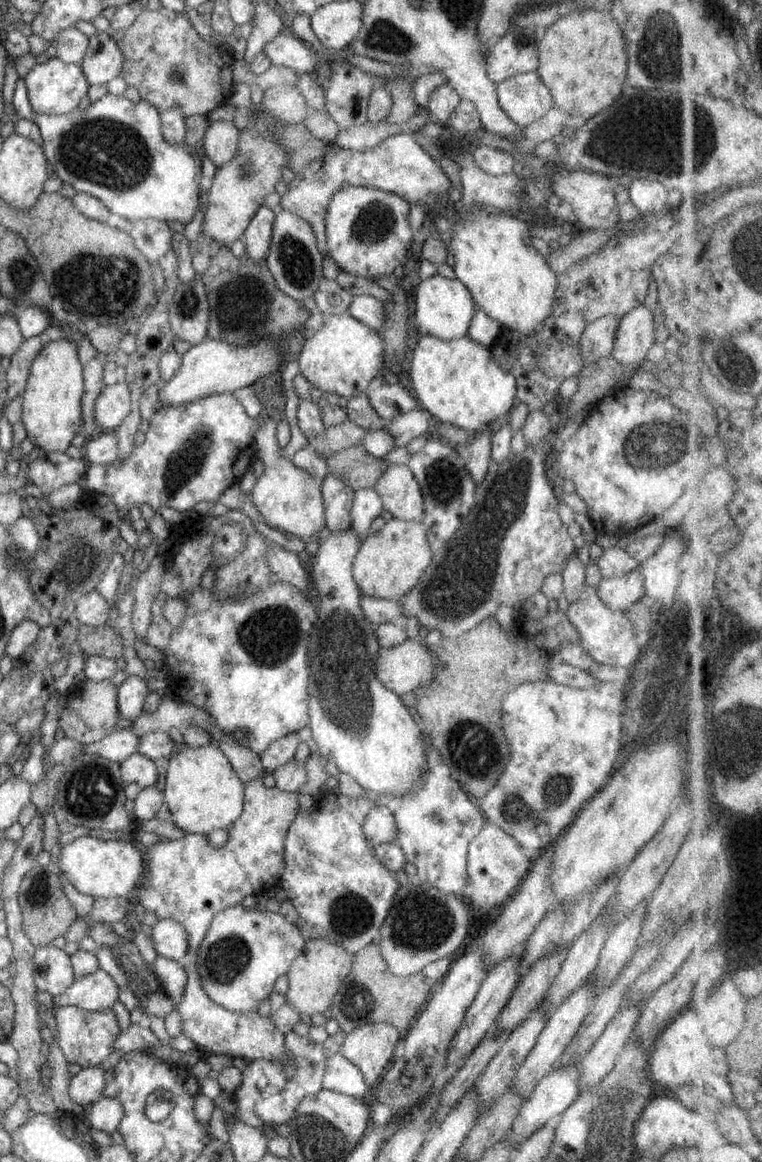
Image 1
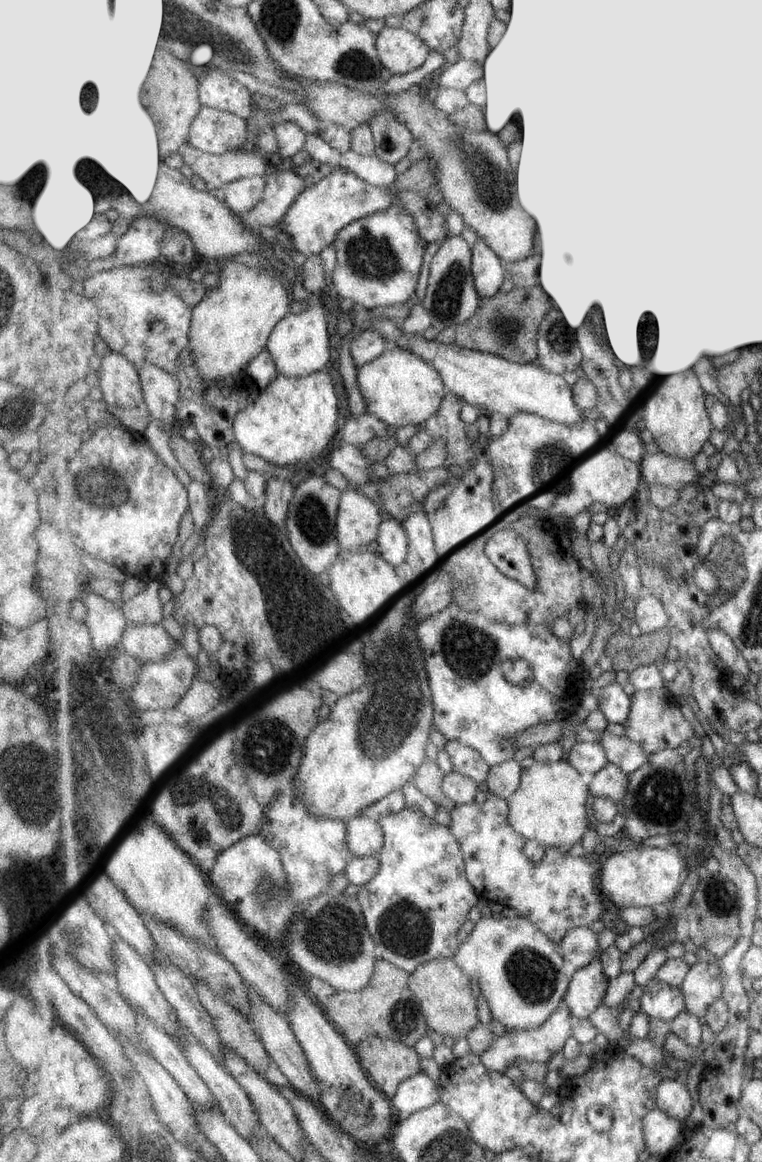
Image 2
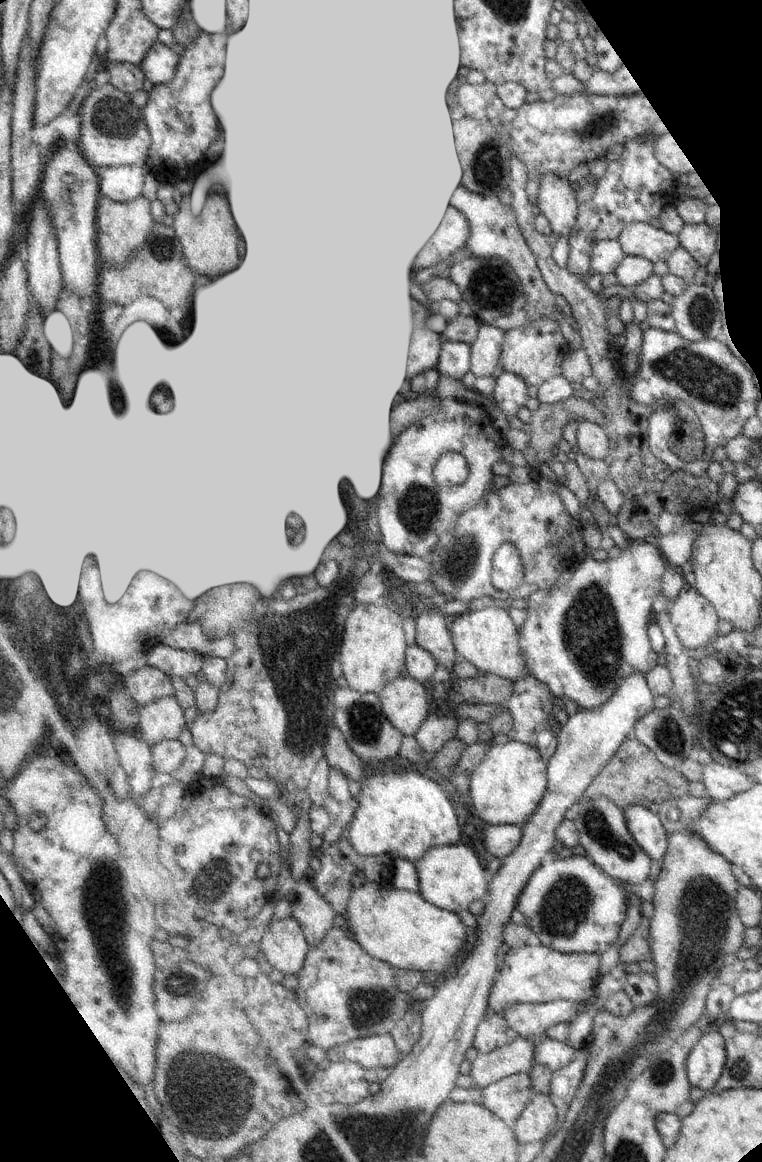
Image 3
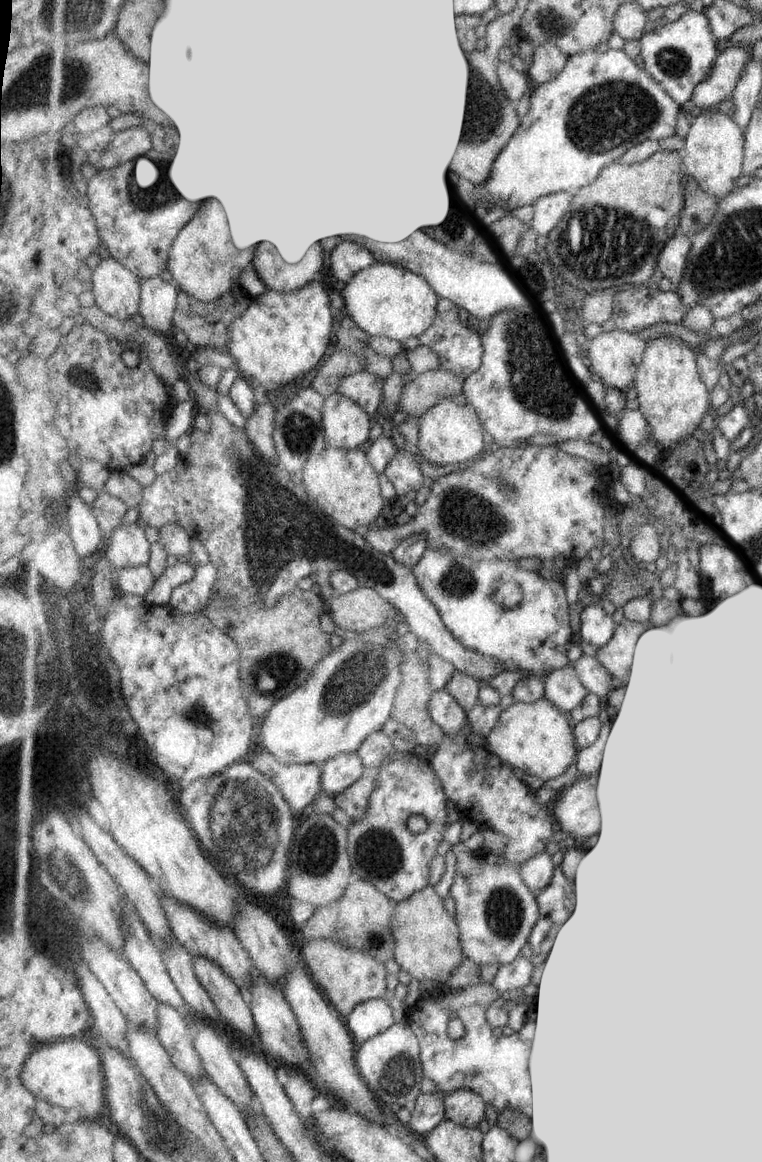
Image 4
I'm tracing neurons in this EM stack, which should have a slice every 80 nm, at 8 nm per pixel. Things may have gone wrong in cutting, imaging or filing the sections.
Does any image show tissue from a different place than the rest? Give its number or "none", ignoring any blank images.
none

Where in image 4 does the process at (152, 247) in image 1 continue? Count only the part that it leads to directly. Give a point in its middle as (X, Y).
(551, 209)

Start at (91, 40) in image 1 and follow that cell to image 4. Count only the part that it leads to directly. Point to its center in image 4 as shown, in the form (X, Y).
(632, 22)

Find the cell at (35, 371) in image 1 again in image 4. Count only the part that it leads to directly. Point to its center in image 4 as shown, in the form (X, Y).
(671, 393)

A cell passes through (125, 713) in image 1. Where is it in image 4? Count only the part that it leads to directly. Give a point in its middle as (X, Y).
(599, 628)

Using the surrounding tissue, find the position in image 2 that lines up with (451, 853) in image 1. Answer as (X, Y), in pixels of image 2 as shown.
(294, 864)

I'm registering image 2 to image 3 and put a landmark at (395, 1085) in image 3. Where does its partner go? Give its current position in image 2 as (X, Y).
(130, 207)

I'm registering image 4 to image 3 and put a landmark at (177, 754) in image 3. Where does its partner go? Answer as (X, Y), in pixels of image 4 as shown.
(119, 503)

